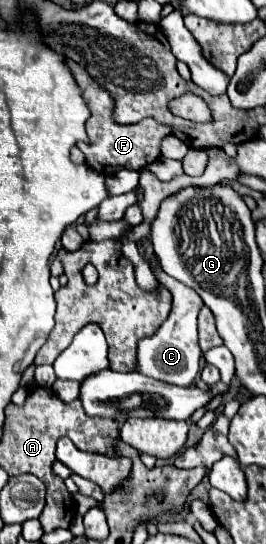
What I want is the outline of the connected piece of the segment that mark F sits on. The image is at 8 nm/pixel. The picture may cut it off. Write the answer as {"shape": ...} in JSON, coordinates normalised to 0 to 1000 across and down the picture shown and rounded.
{"shape":[[[263,116],[263,127],[293,149],[293,156],[308,160],[316,167],[316,182],[346,204],[338,219],[323,222],[323,244],[331,244],[331,263],[323,267],[301,267],[293,263],[293,274],[323,285],[323,300],[331,307],[346,307],[353,314],[368,318],[398,318],[398,322],[421,322],[429,311],[504,311],[504,314],[526,314],[541,303],[556,300],[579,300],[594,289],[602,289],[602,259],[617,252],[632,252],[647,244],[647,237],[571,215],[556,219],[534,219],[504,230],[451,230],[429,222],[421,215],[421,175],[376,160],[331,134],[323,127],[301,119],[301,116]]]}

